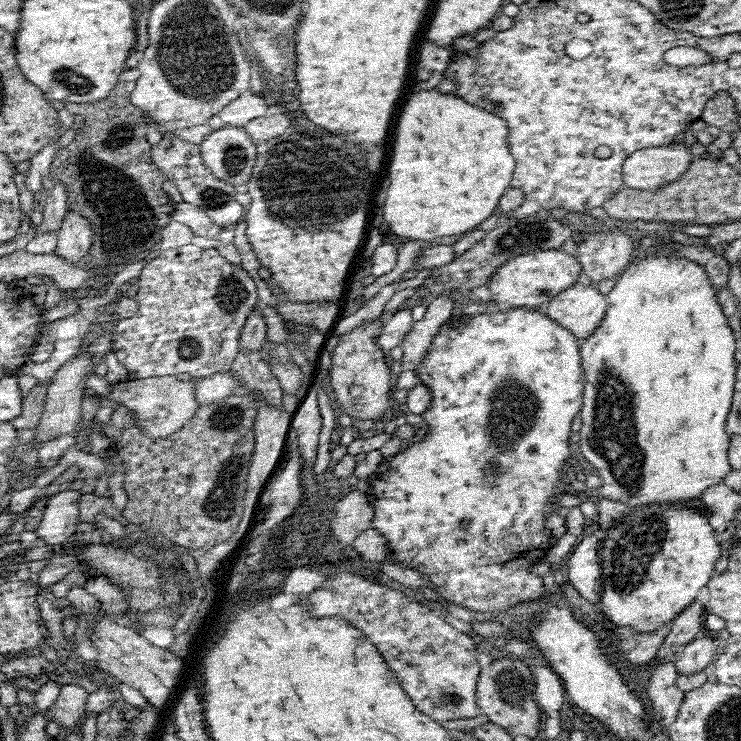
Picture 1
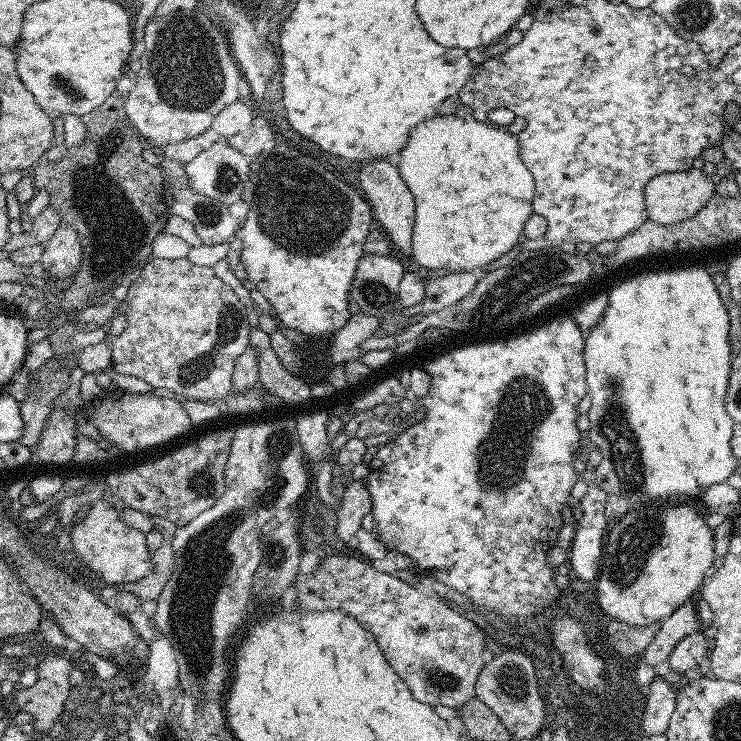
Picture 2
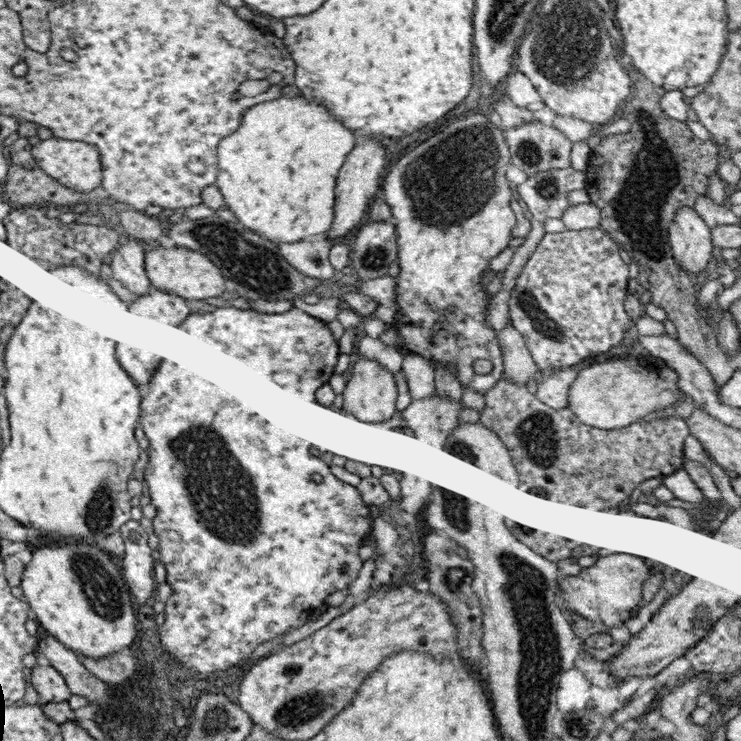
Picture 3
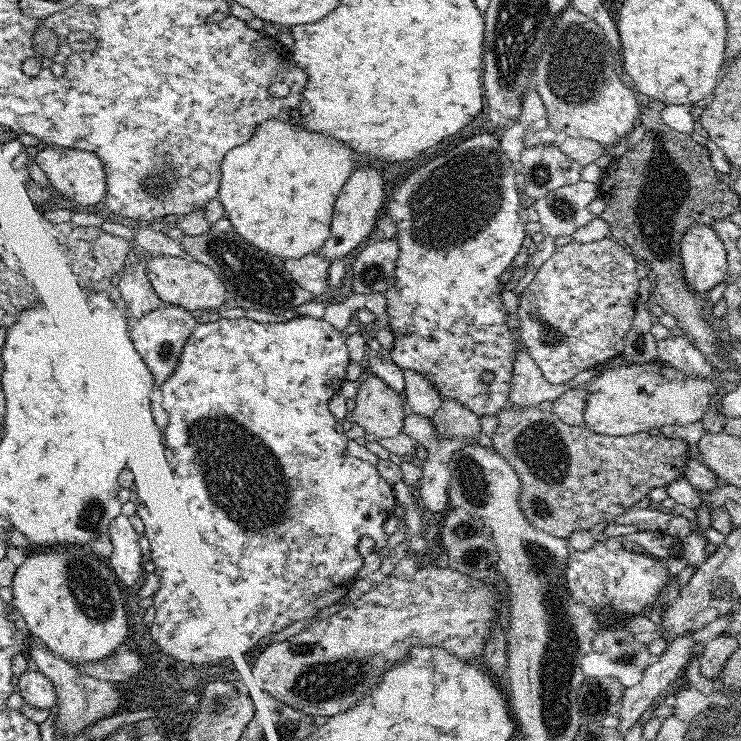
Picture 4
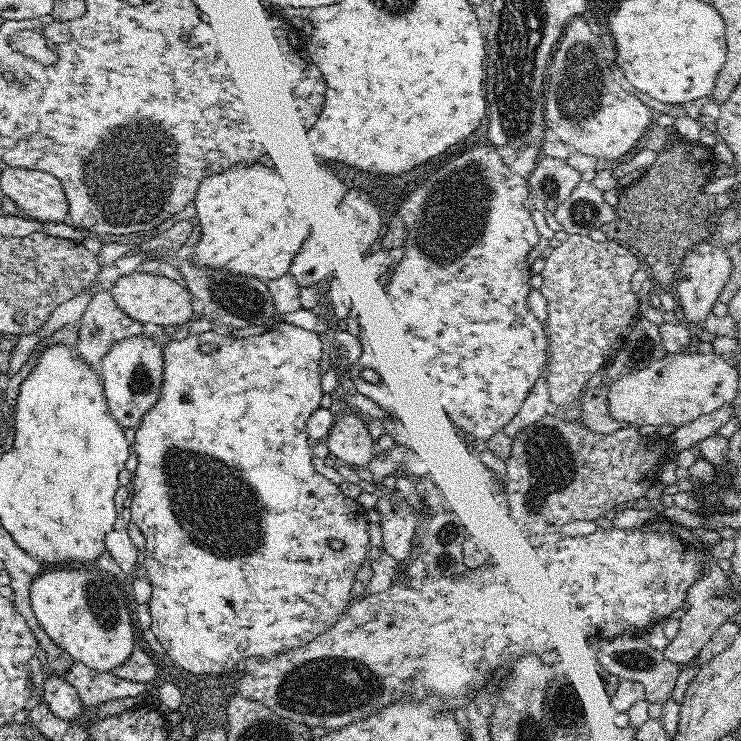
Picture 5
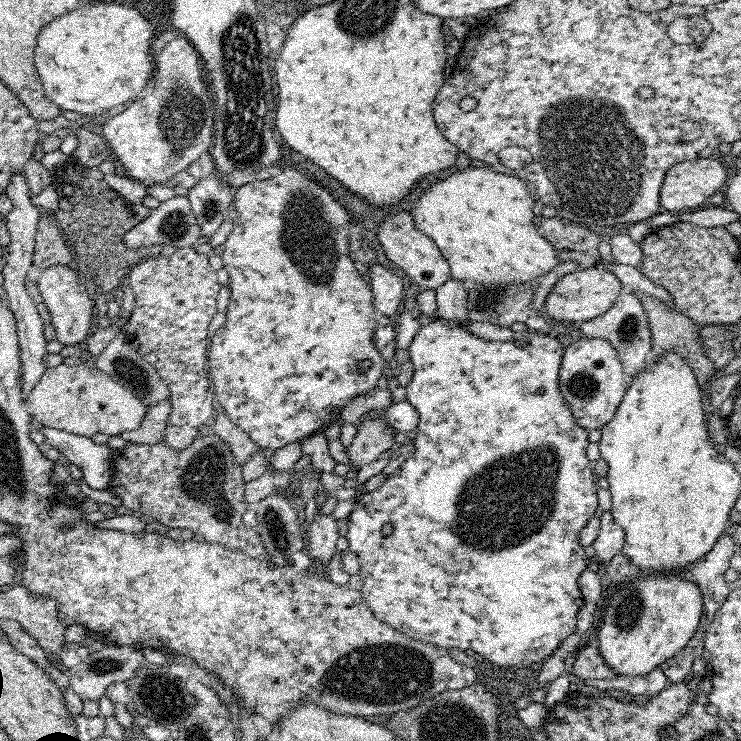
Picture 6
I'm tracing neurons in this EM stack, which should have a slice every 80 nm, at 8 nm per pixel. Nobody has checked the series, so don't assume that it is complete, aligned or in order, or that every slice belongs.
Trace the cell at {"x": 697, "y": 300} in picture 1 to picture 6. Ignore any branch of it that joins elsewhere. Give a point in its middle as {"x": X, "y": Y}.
{"x": 672, "y": 493}

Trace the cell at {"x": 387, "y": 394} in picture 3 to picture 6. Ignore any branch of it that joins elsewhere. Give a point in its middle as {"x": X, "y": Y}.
{"x": 374, "y": 437}

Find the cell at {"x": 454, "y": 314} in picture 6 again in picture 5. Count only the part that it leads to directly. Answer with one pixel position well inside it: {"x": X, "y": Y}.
{"x": 285, "y": 292}

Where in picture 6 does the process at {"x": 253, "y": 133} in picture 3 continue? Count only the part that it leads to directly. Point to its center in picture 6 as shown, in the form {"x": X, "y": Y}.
{"x": 481, "y": 220}

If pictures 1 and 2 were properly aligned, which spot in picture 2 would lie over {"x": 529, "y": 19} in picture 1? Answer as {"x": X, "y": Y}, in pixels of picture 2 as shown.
{"x": 546, "y": 33}

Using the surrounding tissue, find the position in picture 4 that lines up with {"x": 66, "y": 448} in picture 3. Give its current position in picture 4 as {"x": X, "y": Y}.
{"x": 59, "y": 441}

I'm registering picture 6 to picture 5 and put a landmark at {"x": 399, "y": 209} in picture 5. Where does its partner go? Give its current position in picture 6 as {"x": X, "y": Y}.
{"x": 357, "y": 218}

